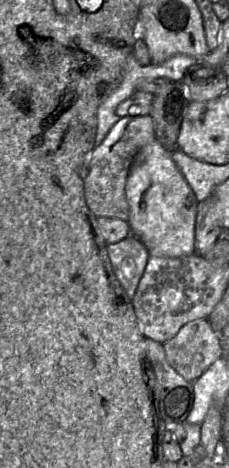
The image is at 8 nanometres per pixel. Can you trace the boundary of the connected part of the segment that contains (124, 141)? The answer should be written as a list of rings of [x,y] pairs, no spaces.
[[[151,115],[121,118],[110,130],[104,141],[91,151],[90,163],[82,168],[84,194],[89,210],[94,216],[121,219],[128,222],[129,206],[126,199],[126,183],[136,155],[156,139]]]

